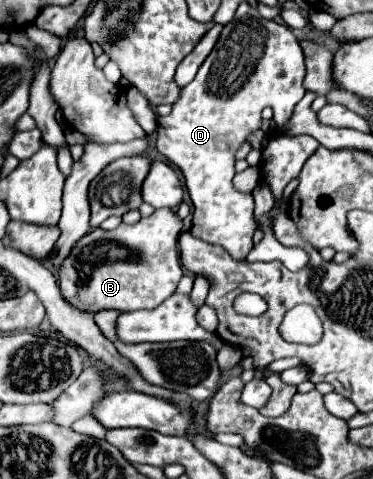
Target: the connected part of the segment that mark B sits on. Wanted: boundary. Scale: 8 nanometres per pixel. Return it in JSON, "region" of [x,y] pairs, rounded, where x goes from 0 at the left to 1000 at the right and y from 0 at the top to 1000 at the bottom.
{"region":[[[424,434],[413,447],[375,455],[365,468],[322,468],[306,480],[273,480],[252,476],[231,493],[220,493],[193,526],[166,543],[155,559],[161,601],[166,618],[204,643],[263,651],[273,643],[311,643],[322,651],[354,651],[354,647],[413,647],[424,643],[450,618],[472,610],[472,597],[488,580],[488,547],[477,526],[477,497],[488,484],[491,461],[477,455],[466,438],[456,434]]]}

